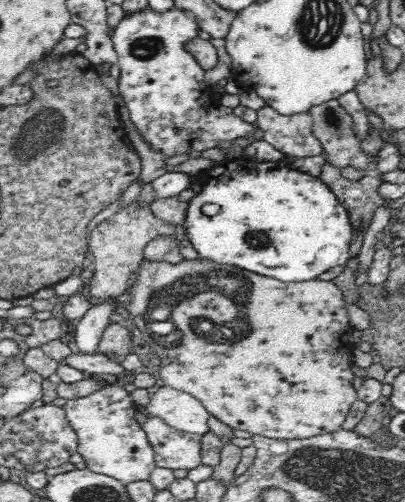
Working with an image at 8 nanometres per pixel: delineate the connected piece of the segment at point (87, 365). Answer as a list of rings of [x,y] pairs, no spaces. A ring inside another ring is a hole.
[[[73,349],[71,355],[64,360],[58,361],[59,364],[64,364],[77,369],[81,372],[87,372],[97,375],[123,375],[127,372],[118,362],[112,362],[109,355],[98,353],[96,355],[86,355],[77,352]]]

